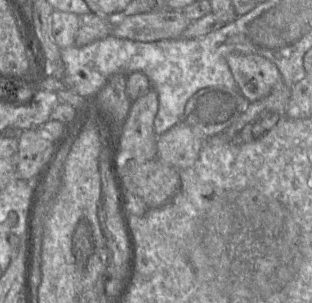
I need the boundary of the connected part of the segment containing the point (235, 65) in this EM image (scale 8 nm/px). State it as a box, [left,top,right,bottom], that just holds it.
[227,53,282,103]

